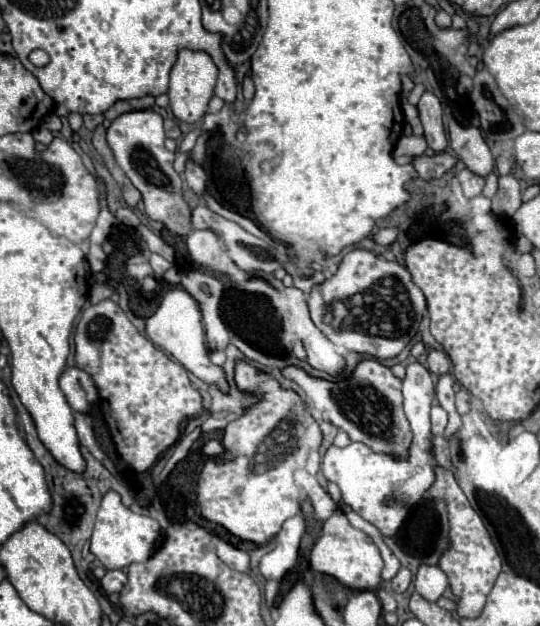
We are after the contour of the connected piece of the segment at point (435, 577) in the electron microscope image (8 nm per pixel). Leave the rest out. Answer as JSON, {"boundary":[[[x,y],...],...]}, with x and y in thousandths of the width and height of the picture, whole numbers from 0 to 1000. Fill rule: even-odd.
{"boundary":[[[776,906],[776,915],[769,922],[769,944],[783,957],[809,960],[828,938],[831,938],[828,919],[813,906]]]}

